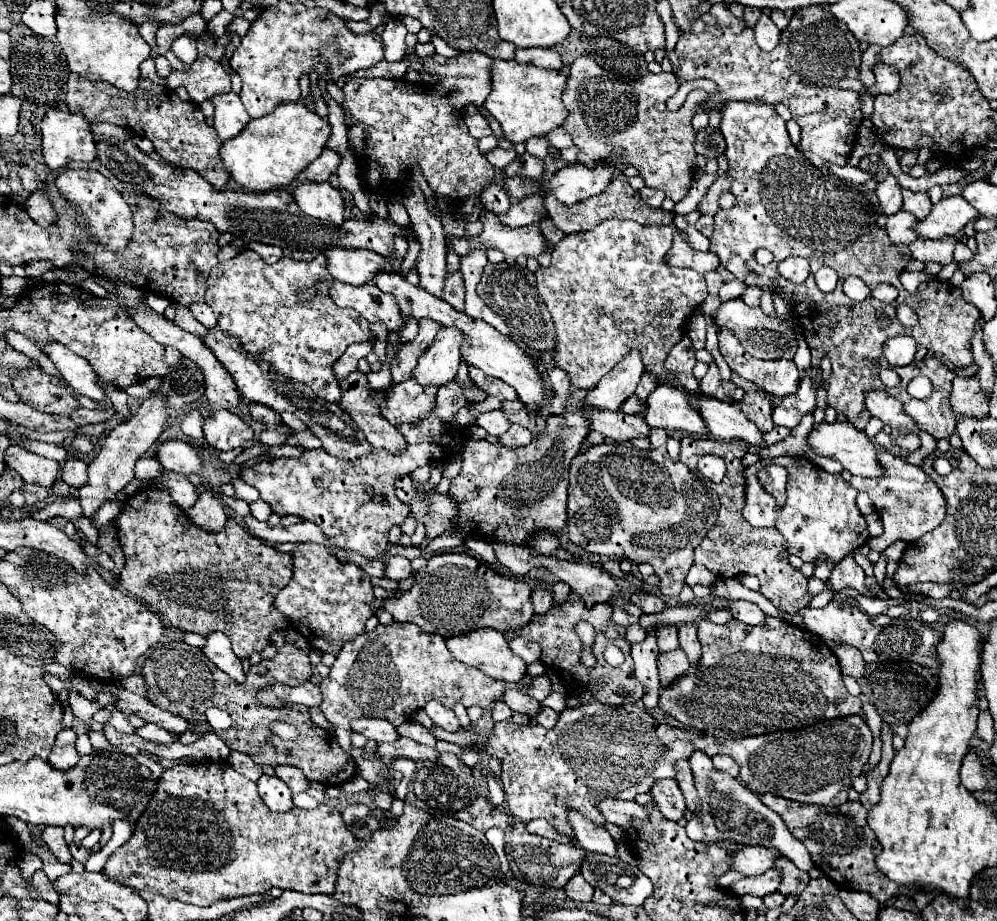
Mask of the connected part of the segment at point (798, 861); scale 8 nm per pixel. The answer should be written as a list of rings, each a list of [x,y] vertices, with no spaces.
[[[702,751],[692,753],[692,757],[688,761],[692,767],[696,791],[702,801],[698,815],[694,815],[686,825],[686,831],[694,841],[714,843],[714,841],[722,841],[722,839],[736,839],[740,845],[762,845],[762,847],[774,845],[798,869],[810,871],[814,867],[806,847],[798,839],[792,837],[792,833],[784,827],[784,821],[780,819],[780,815],[770,811],[768,807],[764,807],[764,803],[760,801],[760,797],[756,793],[752,793],[748,787],[744,787],[740,781],[736,781],[728,773],[714,769],[712,759],[708,755],[704,755]]]

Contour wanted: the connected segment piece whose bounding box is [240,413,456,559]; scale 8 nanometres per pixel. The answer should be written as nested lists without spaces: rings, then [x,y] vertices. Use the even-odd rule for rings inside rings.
[[[428,413],[418,425],[402,425],[398,429],[404,431],[408,441],[408,449],[400,455],[374,449],[362,459],[346,461],[328,455],[324,449],[312,449],[304,451],[298,459],[282,457],[262,461],[254,467],[242,469],[240,477],[260,491],[260,497],[276,515],[290,513],[312,521],[322,529],[332,547],[344,549],[346,553],[358,553],[366,559],[378,559],[386,553],[390,527],[400,525],[410,515],[410,508],[394,493],[396,477],[434,463],[434,459],[444,459],[444,453],[456,445],[456,423],[440,423],[434,413]],[[378,495],[384,497],[384,503],[374,503],[374,497]]]

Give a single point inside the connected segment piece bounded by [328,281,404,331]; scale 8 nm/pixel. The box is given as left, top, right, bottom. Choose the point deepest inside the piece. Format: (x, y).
(377, 307)

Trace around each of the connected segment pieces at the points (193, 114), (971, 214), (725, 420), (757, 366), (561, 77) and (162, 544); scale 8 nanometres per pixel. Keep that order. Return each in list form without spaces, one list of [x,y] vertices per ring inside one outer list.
[[[70,73],[66,105],[70,111],[82,111],[90,123],[108,121],[128,129],[136,137],[146,137],[154,143],[154,151],[168,163],[180,163],[180,167],[194,169],[216,189],[222,189],[230,179],[228,169],[220,159],[222,141],[218,139],[214,127],[208,127],[200,105],[194,101],[182,101],[172,89],[158,85],[146,77],[140,77],[138,89],[134,93],[124,93],[104,81],[90,81],[82,75]]]
[[[960,195],[944,197],[940,203],[936,203],[928,215],[928,219],[918,223],[918,235],[926,239],[938,239],[944,235],[956,235],[966,227],[966,223],[976,221],[980,215],[976,215],[974,207],[968,205]]]
[[[692,395],[690,397],[692,403],[700,409],[710,435],[714,439],[742,439],[748,445],[764,445],[764,435],[760,433],[760,429],[756,427],[756,423],[752,423],[744,411],[728,401],[720,401],[714,397],[704,397],[704,395]]]
[[[728,329],[718,331],[720,353],[730,365],[734,373],[742,379],[752,381],[760,389],[776,397],[788,397],[798,391],[800,385],[800,371],[794,361],[776,359],[776,361],[760,361],[744,351],[738,339]]]
[[[494,59],[490,73],[492,73],[492,91],[484,105],[490,111],[490,115],[500,123],[508,141],[516,145],[526,143],[530,137],[546,137],[548,131],[564,123],[568,111],[564,111],[560,99],[566,85],[566,75],[562,71]]]
[[[144,487],[140,493],[124,501],[122,513],[116,519],[116,527],[126,555],[126,565],[118,581],[128,593],[146,601],[174,629],[204,637],[212,631],[220,631],[232,641],[234,653],[240,659],[248,659],[252,653],[264,651],[274,629],[288,627],[288,619],[276,611],[274,599],[292,577],[292,555],[280,553],[266,545],[262,539],[250,535],[246,527],[228,519],[224,531],[204,531],[188,521],[184,511],[174,505],[166,491],[154,487]]]

